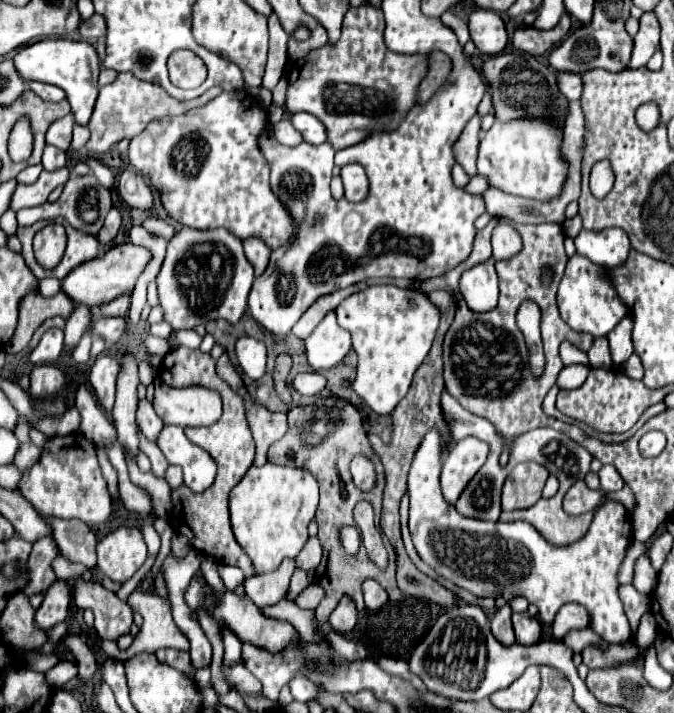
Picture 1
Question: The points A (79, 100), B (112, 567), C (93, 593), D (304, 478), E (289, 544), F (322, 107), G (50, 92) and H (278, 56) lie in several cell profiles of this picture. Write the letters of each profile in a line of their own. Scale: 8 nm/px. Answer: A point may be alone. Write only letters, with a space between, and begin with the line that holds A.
A
B
C
D E
F
G
H

